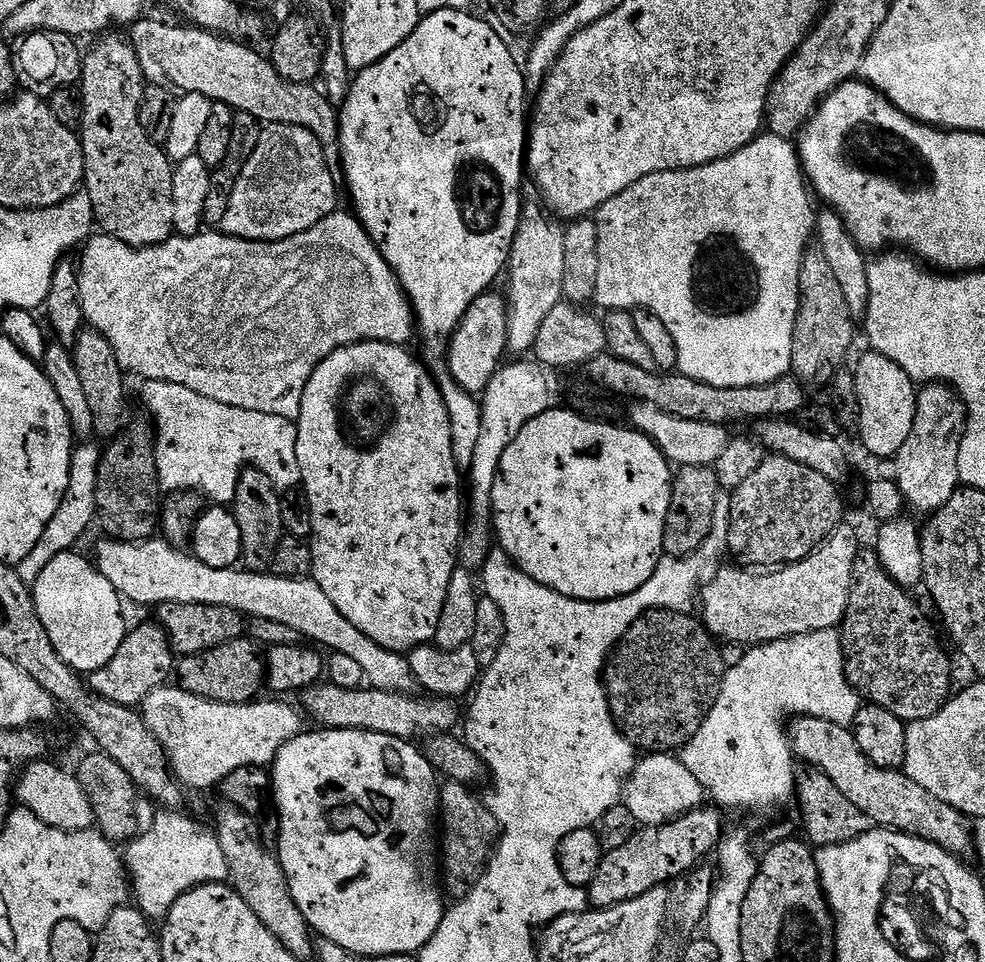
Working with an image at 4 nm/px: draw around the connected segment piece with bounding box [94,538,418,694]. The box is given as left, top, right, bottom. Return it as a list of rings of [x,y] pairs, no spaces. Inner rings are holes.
[[[104,538],[101,541],[96,548],[96,556],[94,555],[96,568],[125,601],[133,600],[136,604],[153,606],[226,606],[248,618],[270,618],[270,622],[283,622],[285,626],[290,626],[297,637],[321,649],[328,648],[329,653],[348,655],[360,667],[365,681],[371,687],[383,692],[405,694],[417,691],[418,685],[407,659],[401,653],[378,646],[374,638],[366,638],[362,630],[355,628],[351,622],[346,622],[346,618],[338,614],[338,606],[334,606],[334,602],[326,598],[322,586],[318,586],[316,580],[250,572],[239,567],[214,570],[214,566],[206,566],[206,562],[202,562],[197,556],[169,544],[163,538],[138,541]]]

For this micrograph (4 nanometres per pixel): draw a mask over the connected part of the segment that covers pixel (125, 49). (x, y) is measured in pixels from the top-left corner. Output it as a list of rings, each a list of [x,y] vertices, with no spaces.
[[[108,38],[97,39],[100,41],[82,56],[82,79],[78,84],[78,91],[84,98],[84,117],[78,129],[80,145],[84,148],[82,188],[94,206],[96,224],[103,235],[118,238],[132,248],[149,248],[174,235],[174,164],[163,147],[142,130],[140,103],[146,81],[136,51],[127,39],[104,39]]]

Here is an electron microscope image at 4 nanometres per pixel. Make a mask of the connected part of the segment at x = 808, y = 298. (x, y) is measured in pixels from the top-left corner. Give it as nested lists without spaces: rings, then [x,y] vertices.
[[[819,250],[805,252],[800,267],[800,309],[792,339],[792,372],[796,379],[805,386],[831,385],[834,374],[845,367],[844,359],[856,332],[858,336],[857,321],[850,314],[850,306],[846,306],[846,297],[826,254]]]

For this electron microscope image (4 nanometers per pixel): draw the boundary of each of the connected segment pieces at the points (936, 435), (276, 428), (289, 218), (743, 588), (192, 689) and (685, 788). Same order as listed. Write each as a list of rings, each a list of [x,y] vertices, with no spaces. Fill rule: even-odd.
[[[939,382],[923,385],[916,394],[914,430],[906,438],[894,459],[898,464],[895,480],[903,503],[916,512],[931,514],[940,511],[961,487],[958,474],[958,450],[968,425],[968,407],[952,387]]]
[[[149,380],[143,387],[144,404],[153,416],[158,478],[165,493],[203,493],[212,499],[209,501],[228,506],[235,501],[241,472],[249,466],[266,474],[281,490],[300,484],[298,434],[293,421],[226,406],[174,382]]]
[[[289,124],[267,125],[230,194],[230,206],[226,206],[226,218],[218,225],[219,231],[243,240],[285,240],[294,234],[302,234],[337,211],[336,180],[332,176],[335,176],[334,170],[326,162],[326,154],[310,130]]]
[[[841,526],[804,560],[785,564],[775,570],[753,570],[748,566],[720,568],[698,593],[699,607],[704,607],[702,623],[717,641],[729,640],[732,644],[755,646],[775,640],[789,640],[798,634],[810,634],[818,630],[839,629],[844,622],[846,606],[850,602],[850,574],[854,574],[854,558],[859,554],[862,541],[856,532]]]
[[[251,638],[231,640],[222,646],[214,646],[214,650],[185,656],[179,661],[178,676],[179,672],[179,687],[190,694],[227,704],[251,704],[261,695],[260,687],[263,689],[266,684],[266,660],[261,645]]]
[[[648,754],[637,759],[635,768],[625,780],[622,804],[634,814],[637,825],[647,826],[676,820],[701,807],[705,800],[706,793],[698,778],[686,770],[680,759],[672,754]]]

